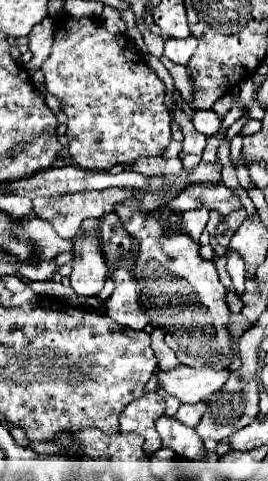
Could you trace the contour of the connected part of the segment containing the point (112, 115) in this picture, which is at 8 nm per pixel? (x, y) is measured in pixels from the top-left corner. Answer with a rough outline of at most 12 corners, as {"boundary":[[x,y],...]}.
{"boundary":[[65,17],[43,61],[81,169],[163,155],[163,81]]}

